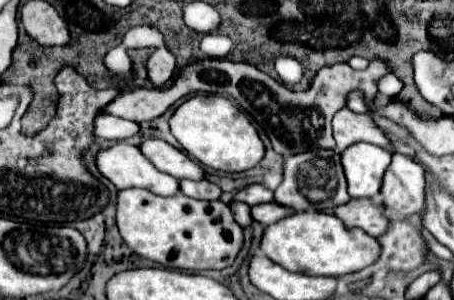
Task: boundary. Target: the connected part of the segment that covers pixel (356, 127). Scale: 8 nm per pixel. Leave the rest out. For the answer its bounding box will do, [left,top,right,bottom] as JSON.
[332,107,394,155]

